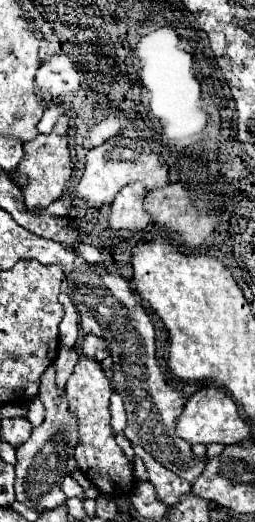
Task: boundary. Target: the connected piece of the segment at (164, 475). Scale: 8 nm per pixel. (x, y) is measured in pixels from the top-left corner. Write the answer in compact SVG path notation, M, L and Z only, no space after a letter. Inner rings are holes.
M135 446L135 454L139 458L143 458L147 472L149 472L149 482L155 486L159 498L165 504L179 504L181 496L191 492L191 482L185 482L183 478L179 478L175 472L167 470L165 466L161 466L159 462L155 462L155 458L151 454L147 454L141 446Z

